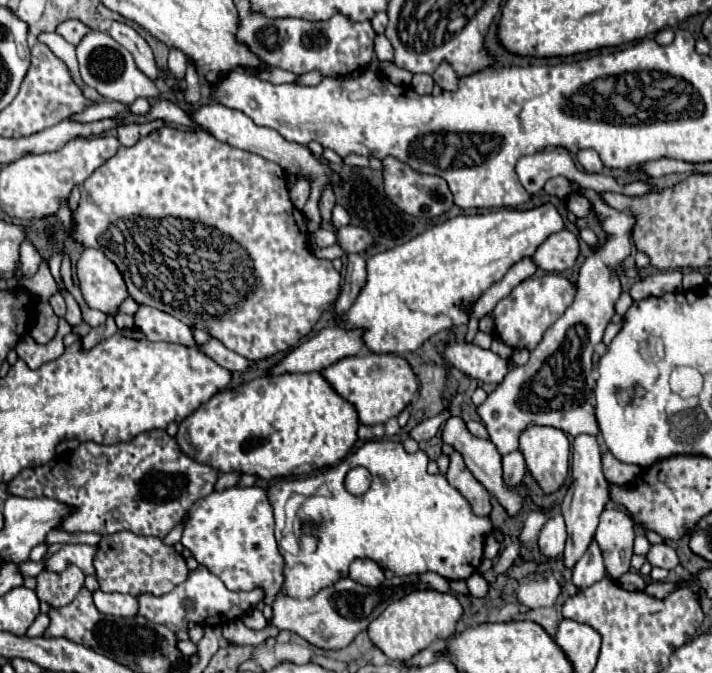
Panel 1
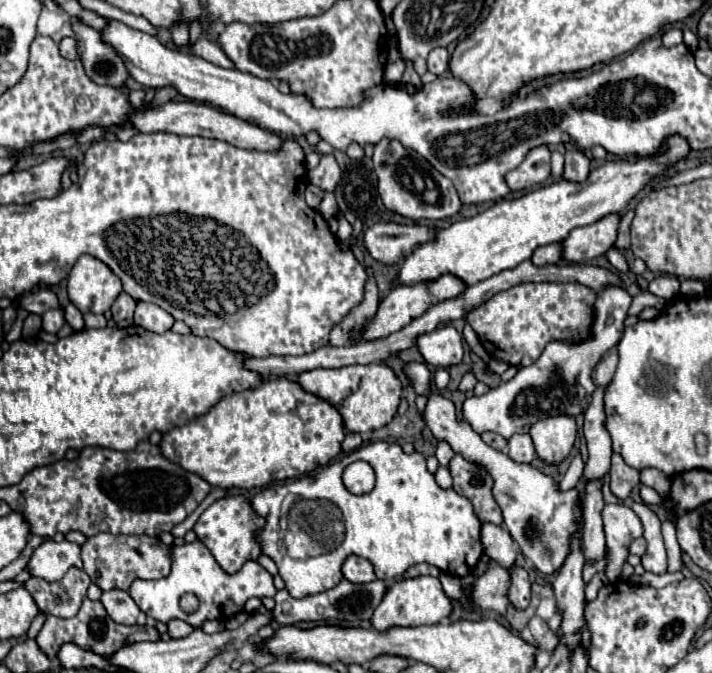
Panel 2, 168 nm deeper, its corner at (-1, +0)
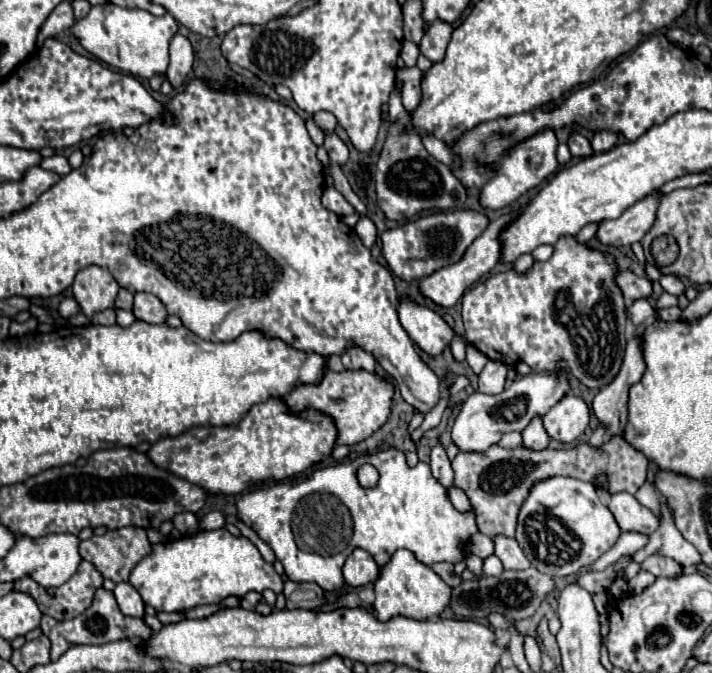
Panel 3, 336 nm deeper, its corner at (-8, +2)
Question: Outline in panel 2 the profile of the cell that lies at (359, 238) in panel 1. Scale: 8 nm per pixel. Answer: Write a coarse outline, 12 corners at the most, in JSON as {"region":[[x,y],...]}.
{"region":[[377,223],[363,243],[373,259],[397,263],[431,227]]}

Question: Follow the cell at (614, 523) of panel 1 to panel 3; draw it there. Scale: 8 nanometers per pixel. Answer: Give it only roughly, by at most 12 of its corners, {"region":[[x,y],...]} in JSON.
{"region":[[614,493],[608,509],[622,531],[652,535],[660,519],[630,493]]}

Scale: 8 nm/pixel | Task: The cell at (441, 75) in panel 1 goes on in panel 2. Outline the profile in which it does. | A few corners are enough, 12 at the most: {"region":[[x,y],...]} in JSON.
{"region":[[433,49],[427,67],[437,77],[449,69],[447,49]]}

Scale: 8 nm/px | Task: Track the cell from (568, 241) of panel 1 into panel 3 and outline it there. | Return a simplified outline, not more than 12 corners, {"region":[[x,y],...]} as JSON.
{"region":[[654,191],[618,219],[602,221],[604,245],[634,245],[652,227],[662,193]]}

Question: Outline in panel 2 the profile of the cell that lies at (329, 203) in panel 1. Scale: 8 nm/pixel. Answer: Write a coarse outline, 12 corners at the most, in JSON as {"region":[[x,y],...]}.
{"region":[[323,155],[307,173],[309,183],[335,191],[341,171],[333,155]]}

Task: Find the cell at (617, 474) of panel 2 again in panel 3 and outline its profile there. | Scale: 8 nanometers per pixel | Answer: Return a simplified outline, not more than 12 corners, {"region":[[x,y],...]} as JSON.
{"region":[[600,447],[458,453],[454,485],[478,531],[514,537],[532,485],[562,475],[636,493],[648,459]]}

